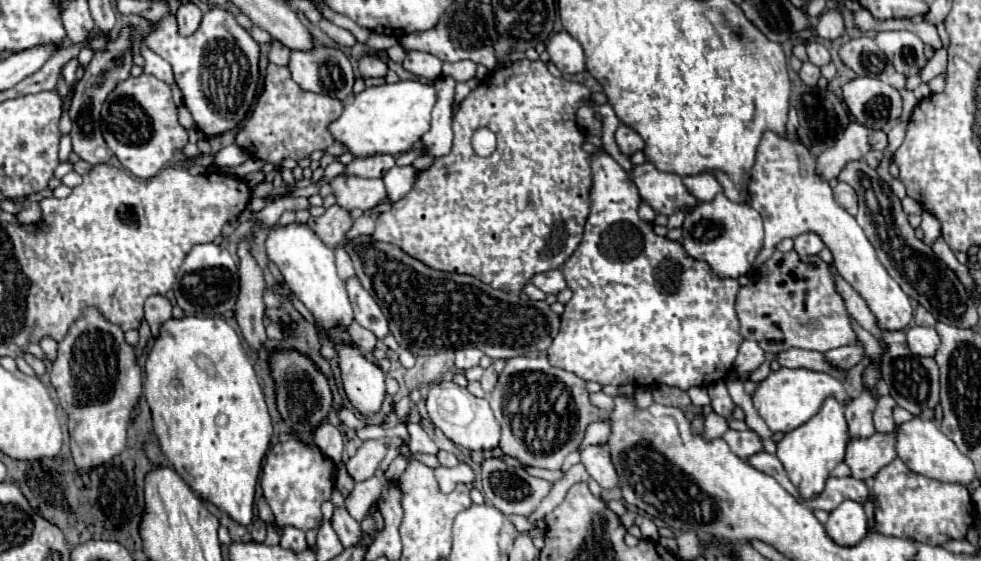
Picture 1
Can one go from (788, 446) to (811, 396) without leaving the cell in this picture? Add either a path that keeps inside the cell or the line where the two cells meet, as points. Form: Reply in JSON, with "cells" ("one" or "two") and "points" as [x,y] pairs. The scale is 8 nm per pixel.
{"cells":"two","points":[[784,434],[797,429],[803,423],[807,423],[823,406],[827,397],[836,397],[840,402],[846,404]]}

